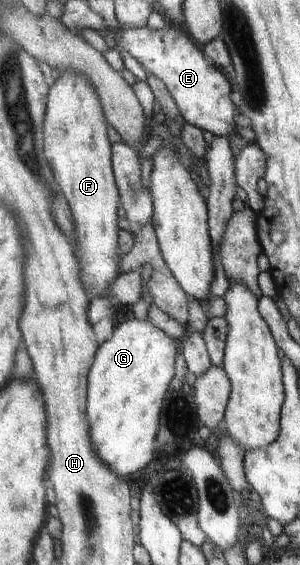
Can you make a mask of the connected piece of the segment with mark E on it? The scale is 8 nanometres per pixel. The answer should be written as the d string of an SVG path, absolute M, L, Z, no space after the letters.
M147 25L142 28L120 26L116 34L116 39L111 35L110 44L128 52L134 60L142 64L147 74L152 74L164 82L185 122L202 130L210 130L214 136L228 138L232 152L236 155L245 142L241 140L234 124L230 84L220 70L206 62L202 52L182 34L182 31L174 26L159 30L150 29Z

